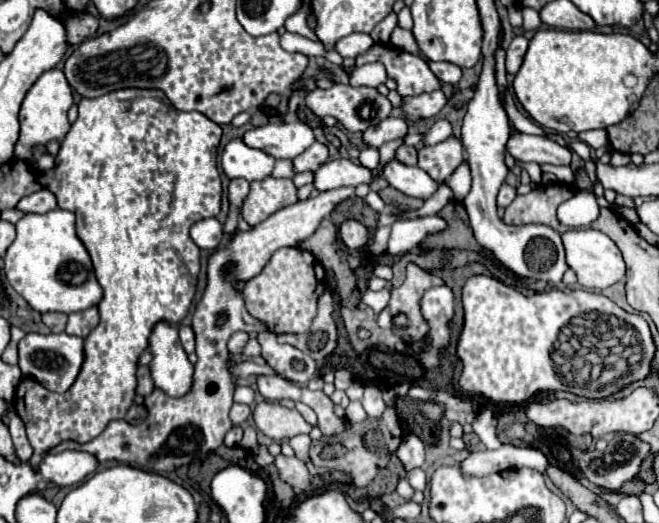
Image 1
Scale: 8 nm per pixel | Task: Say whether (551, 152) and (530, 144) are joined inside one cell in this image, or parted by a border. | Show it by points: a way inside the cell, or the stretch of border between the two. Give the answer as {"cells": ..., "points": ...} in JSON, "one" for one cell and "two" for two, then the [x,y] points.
{"cells":"one","points":[[549,148]]}

